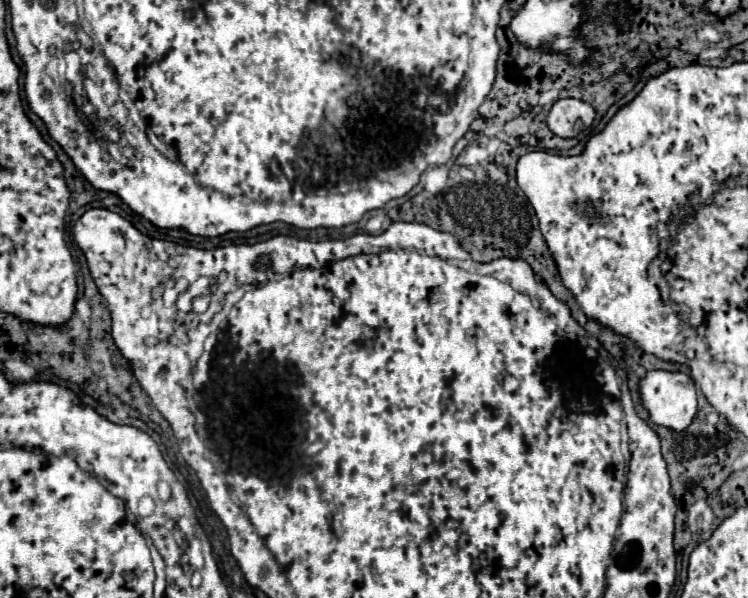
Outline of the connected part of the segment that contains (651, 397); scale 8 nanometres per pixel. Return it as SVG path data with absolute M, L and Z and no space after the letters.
M656 370L656 372L646 374L640 382L640 396L642 396L642 404L646 406L646 410L648 410L654 424L668 426L668 428L678 430L678 432L688 428L688 424L692 424L692 420L696 416L696 410L698 410L694 382L684 372Z

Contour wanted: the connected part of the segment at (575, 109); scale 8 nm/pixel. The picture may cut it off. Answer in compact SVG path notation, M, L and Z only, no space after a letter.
M574 98L558 100L548 114L548 128L560 138L576 138L582 130L590 128L596 118L596 110Z

